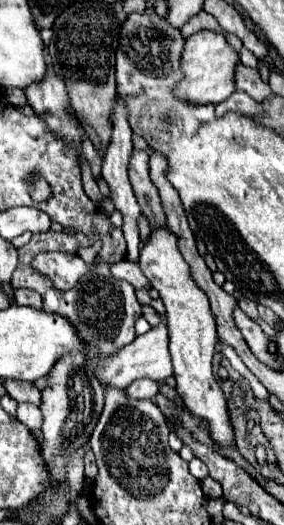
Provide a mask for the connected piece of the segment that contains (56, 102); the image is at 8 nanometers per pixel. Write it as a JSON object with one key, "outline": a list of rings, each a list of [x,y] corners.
{"outline":[[[47,64],[47,72],[43,80],[33,82],[25,90],[29,106],[35,110],[37,116],[41,116],[53,132],[57,132],[63,140],[71,142],[79,150],[81,144],[81,132],[77,128],[77,120],[71,120],[67,116],[69,110],[69,98],[65,92],[65,82],[61,76],[55,74],[53,66]]]}

